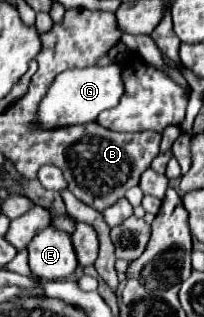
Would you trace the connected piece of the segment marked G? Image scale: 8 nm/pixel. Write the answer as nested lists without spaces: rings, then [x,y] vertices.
[[[119,64],[65,70],[51,84],[47,96],[43,98],[43,102],[39,106],[37,118],[43,124],[43,128],[85,124],[85,122],[95,120],[103,110],[115,108],[119,104],[119,98],[123,96],[123,90],[125,90],[125,86],[123,86],[123,76],[121,76]]]

